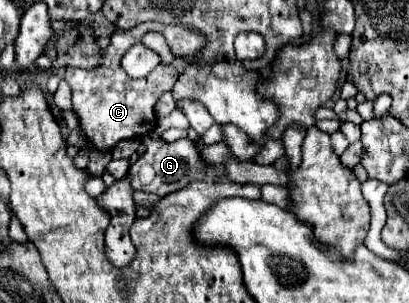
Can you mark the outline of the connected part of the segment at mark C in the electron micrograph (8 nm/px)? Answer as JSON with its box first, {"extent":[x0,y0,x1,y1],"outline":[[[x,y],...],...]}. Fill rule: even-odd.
{"extent":[65,23,179,151],"outline":[[[141,23],[129,31],[117,29],[111,35],[111,45],[103,51],[103,63],[95,71],[81,71],[67,67],[65,69],[65,81],[69,83],[73,91],[73,111],[79,117],[79,125],[85,133],[85,137],[93,143],[99,151],[111,151],[119,141],[147,135],[157,127],[155,117],[155,103],[165,93],[171,91],[179,73],[173,65],[159,65],[155,67],[147,77],[143,79],[131,79],[121,69],[121,57],[123,53],[143,39],[147,33],[149,23]]]}

